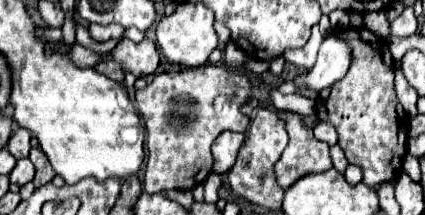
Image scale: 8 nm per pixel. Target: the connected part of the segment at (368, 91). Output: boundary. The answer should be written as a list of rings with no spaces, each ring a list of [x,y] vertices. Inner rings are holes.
[[[347,28],[343,32],[343,38],[347,40],[347,44],[353,50],[353,64],[351,64],[347,76],[331,86],[329,98],[325,100],[325,110],[327,110],[329,122],[335,126],[337,134],[339,134],[339,146],[343,146],[343,152],[345,152],[349,164],[359,166],[363,170],[363,182],[367,186],[377,188],[385,182],[395,180],[401,172],[401,162],[403,162],[403,156],[407,154],[407,148],[405,148],[407,116],[405,116],[401,104],[397,102],[397,94],[395,94],[395,86],[393,86],[393,82],[395,82],[393,58],[391,58],[387,44],[367,28]]]

